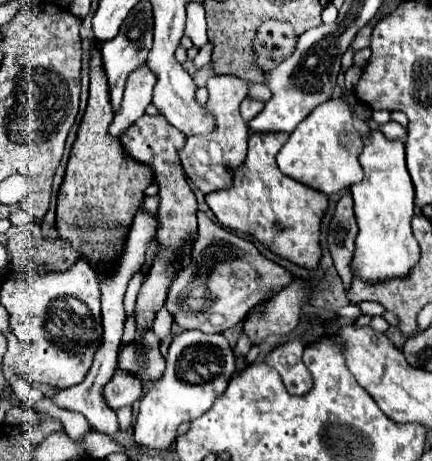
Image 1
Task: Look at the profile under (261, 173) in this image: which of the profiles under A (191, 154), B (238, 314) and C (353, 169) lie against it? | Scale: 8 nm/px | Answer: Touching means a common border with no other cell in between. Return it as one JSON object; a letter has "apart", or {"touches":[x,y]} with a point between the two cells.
{"A":{"touches":[234,169]},"B":{"touches":[221,224]},"C":{"touches":[294,178]}}

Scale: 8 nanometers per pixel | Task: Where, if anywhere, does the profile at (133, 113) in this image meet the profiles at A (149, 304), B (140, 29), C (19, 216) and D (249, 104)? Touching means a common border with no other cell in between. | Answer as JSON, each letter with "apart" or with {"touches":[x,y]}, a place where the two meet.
{"A":{"touches":[130,126]},"B":{"touches":[125,84]},"C":"apart","D":"apart"}

